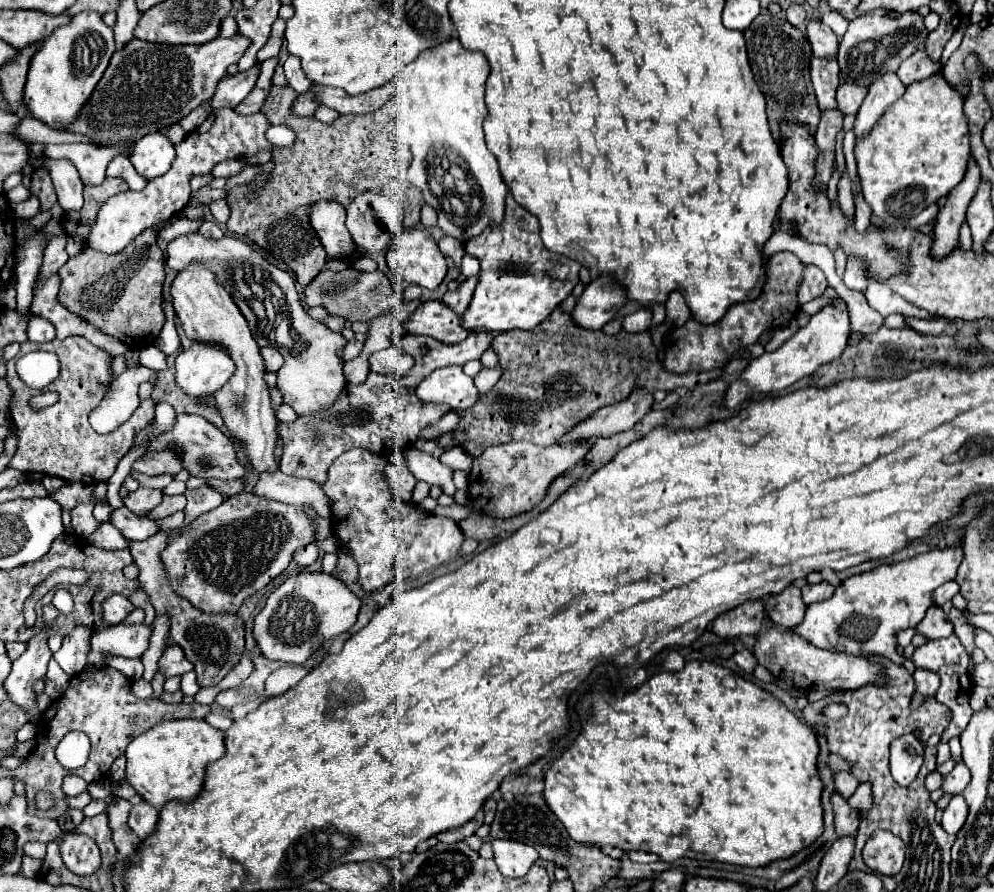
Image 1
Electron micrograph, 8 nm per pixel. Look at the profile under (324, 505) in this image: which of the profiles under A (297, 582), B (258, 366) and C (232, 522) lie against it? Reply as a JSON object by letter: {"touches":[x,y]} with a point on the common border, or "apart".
{"A":"apart","B":{"touches":[269,472]},"C":{"touches":[276,500]}}

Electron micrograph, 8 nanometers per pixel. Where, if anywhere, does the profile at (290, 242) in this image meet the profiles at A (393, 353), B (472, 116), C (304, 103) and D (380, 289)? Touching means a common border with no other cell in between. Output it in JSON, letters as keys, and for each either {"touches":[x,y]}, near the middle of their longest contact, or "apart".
{"A":"apart","B":{"touches":[408,180]},"C":{"touches":[293,113]},"D":{"touches":[315,275]}}

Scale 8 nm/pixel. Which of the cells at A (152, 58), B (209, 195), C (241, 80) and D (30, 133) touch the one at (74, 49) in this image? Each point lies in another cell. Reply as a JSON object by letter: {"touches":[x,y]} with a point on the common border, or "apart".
{"A":{"touches":[93,92]},"B":"apart","C":"apart","D":{"touches":[46,124]}}

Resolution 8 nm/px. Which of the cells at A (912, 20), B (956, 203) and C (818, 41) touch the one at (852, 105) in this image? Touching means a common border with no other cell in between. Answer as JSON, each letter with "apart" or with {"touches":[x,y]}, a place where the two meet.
{"A":{"touches":[856,84]},"B":"apart","C":"apart"}

